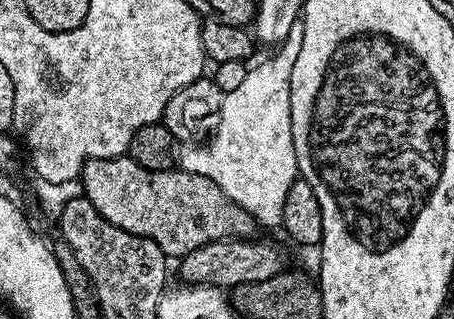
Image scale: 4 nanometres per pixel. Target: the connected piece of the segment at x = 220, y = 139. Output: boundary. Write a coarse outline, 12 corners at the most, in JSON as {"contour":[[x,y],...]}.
{"contour":[[304,26],[178,150],[261,227],[298,180],[290,72]]}

